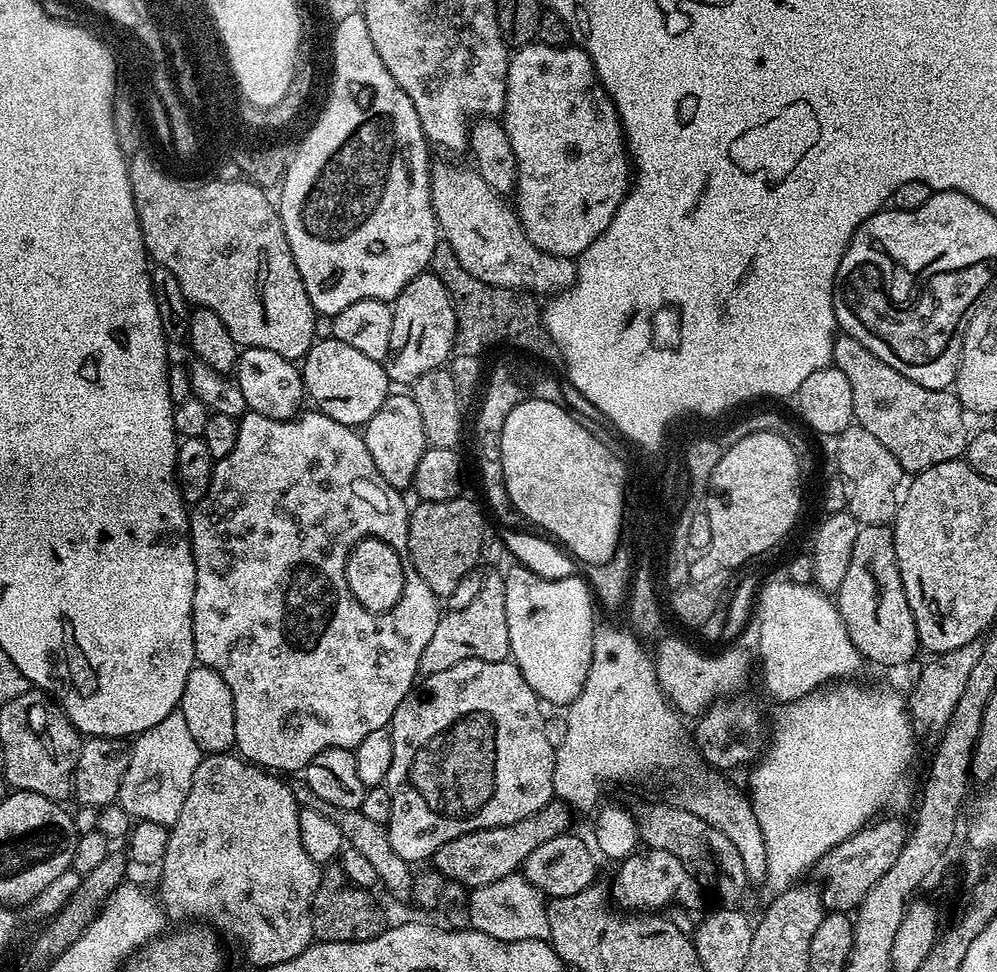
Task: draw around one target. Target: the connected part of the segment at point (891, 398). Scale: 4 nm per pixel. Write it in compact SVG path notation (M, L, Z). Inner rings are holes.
M837 335L832 344L832 364L850 382L855 423L874 434L908 473L925 472L930 466L965 455L970 431L964 425L966 413L955 391L918 386L906 374L898 374L894 366L886 366L882 358L870 354L853 336Z

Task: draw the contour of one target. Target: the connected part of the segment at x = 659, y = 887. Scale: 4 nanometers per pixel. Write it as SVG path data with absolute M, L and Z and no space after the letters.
M637 850L619 861L618 868L620 873L610 883L610 896L613 901L621 900L625 904L623 907L633 913L652 914L657 910L664 910L667 904L696 908L704 900L704 892L700 889L699 882L691 876L693 873L689 865L670 854L670 850Z

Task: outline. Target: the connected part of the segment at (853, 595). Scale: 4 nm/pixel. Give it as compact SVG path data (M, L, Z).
M888 524L860 527L858 538L854 538L854 551L850 554L846 578L842 578L842 586L834 593L834 599L842 622L865 661L873 660L892 668L915 658L920 639L910 602L906 602L906 590L902 586L902 574L894 554L894 538Z

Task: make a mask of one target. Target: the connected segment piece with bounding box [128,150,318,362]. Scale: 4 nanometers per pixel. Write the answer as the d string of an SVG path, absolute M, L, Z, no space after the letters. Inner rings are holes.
M148 150L135 152L130 157L128 160L128 177L130 178L130 190L134 194L136 213L140 219L144 249L148 251L149 257L156 264L166 266L166 270L170 270L170 274L174 274L174 278L178 278L178 286L182 290L184 297L187 298L189 305L205 308L206 310L214 310L214 314L218 314L218 318L222 318L226 330L230 330L230 338L234 338L234 342L241 349L261 348L262 350L274 350L274 354L282 354L284 360L303 361L305 354L312 349L313 343L318 336L318 333L316 333L318 313L316 313L314 306L310 302L310 294L306 294L306 286L298 274L298 266L294 262L294 254L290 254L290 242L286 242L286 230L282 230L280 213L273 197L271 200L268 197L270 196L269 193L265 189L252 183L251 180L241 178L227 178L225 180L208 178L205 184L187 184L186 181L179 180L178 177L171 176L168 172L163 172L152 161L152 156L148 153Z

